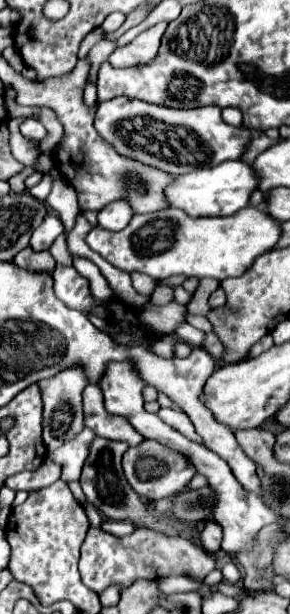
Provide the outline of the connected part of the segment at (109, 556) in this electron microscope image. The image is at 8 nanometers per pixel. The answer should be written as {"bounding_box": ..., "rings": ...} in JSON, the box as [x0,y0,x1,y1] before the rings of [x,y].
{"bounding_box":[79,527,215,593],"rings":[[[91,527],[83,541],[79,559],[81,581],[95,593],[101,593],[109,583],[131,585],[137,579],[161,579],[169,575],[191,575],[197,581],[203,581],[215,567],[215,557],[205,553],[201,545],[179,535],[171,537],[165,533],[153,533],[151,529],[137,529],[127,537],[113,537],[103,529]]]}

